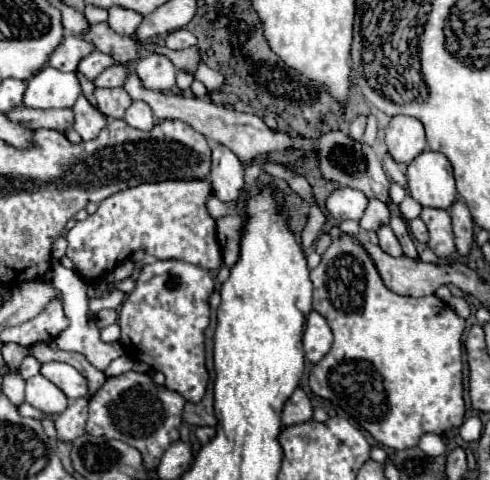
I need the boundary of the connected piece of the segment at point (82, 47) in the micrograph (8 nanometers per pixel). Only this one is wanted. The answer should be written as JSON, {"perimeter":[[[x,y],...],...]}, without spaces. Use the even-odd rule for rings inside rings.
{"perimeter":[[[67,33],[63,43],[49,57],[49,65],[59,71],[77,71],[79,61],[89,53],[93,53],[95,49],[97,47],[89,45],[89,41],[85,41],[83,37],[73,37]]]}

